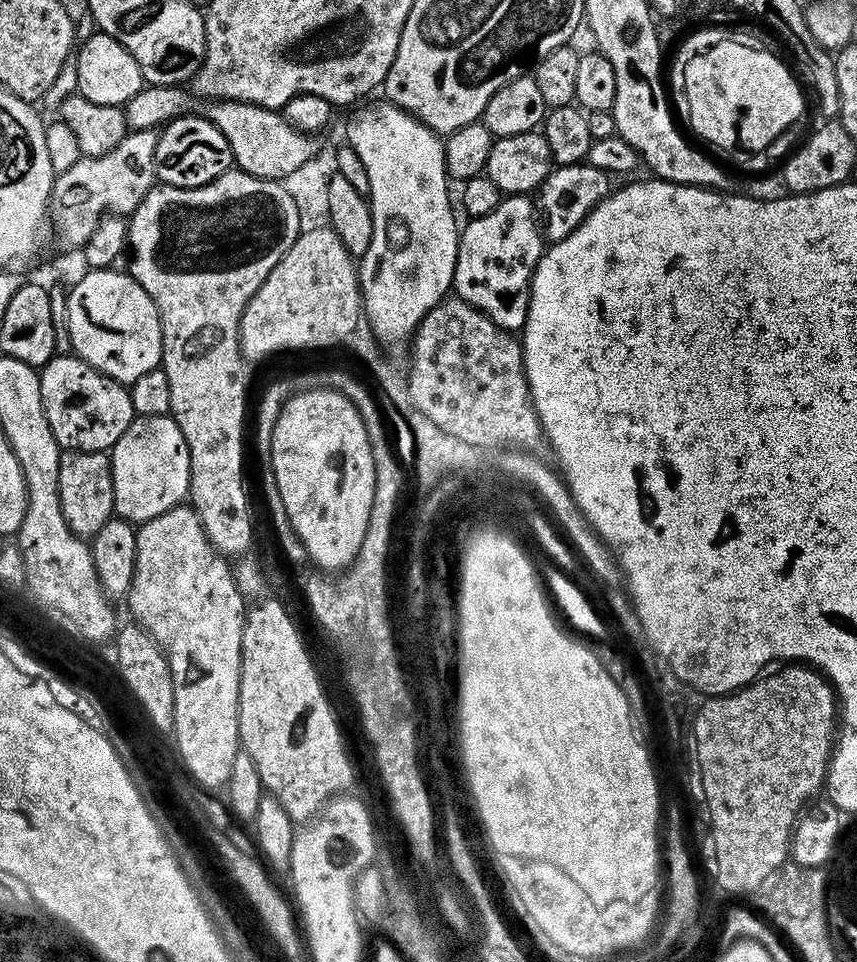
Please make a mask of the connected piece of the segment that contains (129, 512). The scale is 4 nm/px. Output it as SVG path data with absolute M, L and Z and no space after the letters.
M171 415L136 419L111 449L116 516L141 526L183 505L192 490L190 446Z

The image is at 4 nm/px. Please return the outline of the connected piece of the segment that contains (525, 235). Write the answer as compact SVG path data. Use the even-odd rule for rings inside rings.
M531 195L508 196L493 213L469 219L460 233L454 292L479 312L489 316L500 328L513 334L523 333L528 324L532 301L532 279L546 251L546 236L538 219L538 204Z

